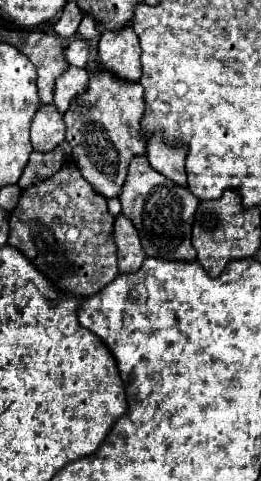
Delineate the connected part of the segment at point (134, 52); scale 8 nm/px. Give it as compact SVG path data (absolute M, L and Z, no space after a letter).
M131 25L105 31L99 41L99 57L107 69L113 69L125 81L137 81L141 77L141 47Z

